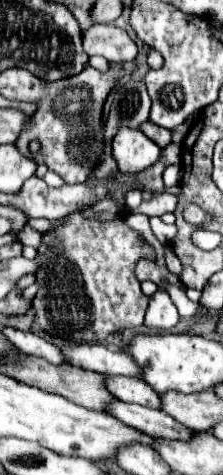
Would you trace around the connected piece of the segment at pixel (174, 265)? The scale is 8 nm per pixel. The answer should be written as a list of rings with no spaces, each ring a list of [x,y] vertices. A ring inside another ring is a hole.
[[[166,246],[166,248],[164,248],[164,254],[166,254],[166,266],[168,266],[168,270],[170,270],[176,278],[180,278],[180,274],[182,274],[182,264],[180,264],[180,260],[176,258],[176,254],[172,252],[172,248]]]

